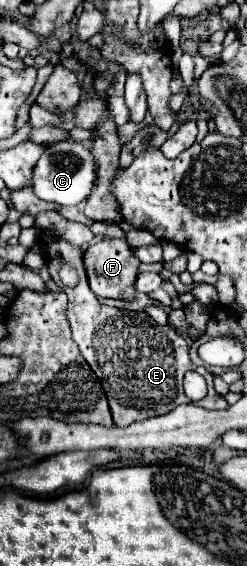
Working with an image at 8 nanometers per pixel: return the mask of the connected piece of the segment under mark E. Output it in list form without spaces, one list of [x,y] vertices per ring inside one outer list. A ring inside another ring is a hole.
[[[41,232],[39,238],[43,244],[47,244],[45,256],[47,256],[51,278],[69,296],[67,318],[71,324],[73,340],[77,342],[85,362],[101,380],[117,426],[125,428],[143,418],[165,414],[167,410],[173,410],[179,404],[189,404],[189,398],[183,392],[183,374],[187,370],[195,370],[203,374],[207,380],[209,392],[205,400],[197,402],[199,406],[211,408],[211,410],[223,410],[229,406],[225,398],[215,392],[213,376],[205,368],[193,366],[193,362],[189,362],[189,342],[183,334],[179,334],[173,326],[155,324],[153,318],[145,312],[139,314],[139,312],[129,312],[129,310],[119,310],[119,308],[99,304],[97,296],[89,290],[85,268],[81,264],[83,250],[71,246],[69,242],[59,238],[55,232]],[[61,266],[69,266],[77,270],[79,274],[77,286],[65,286],[59,280]]]

